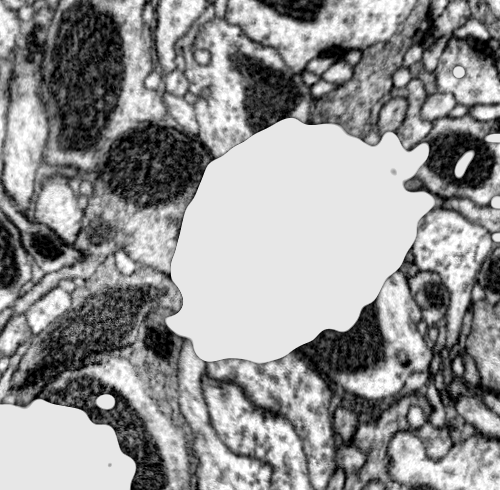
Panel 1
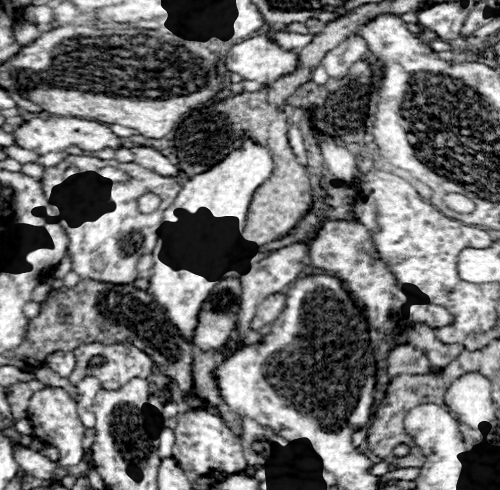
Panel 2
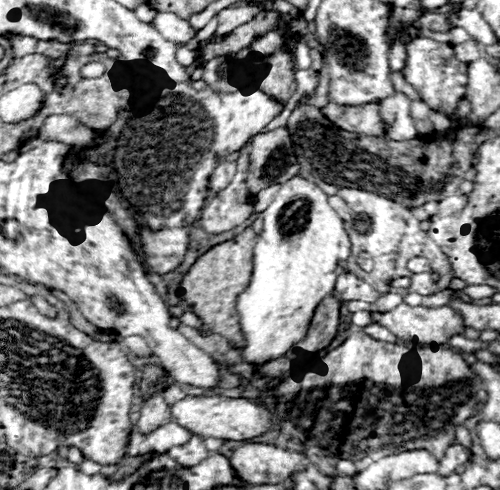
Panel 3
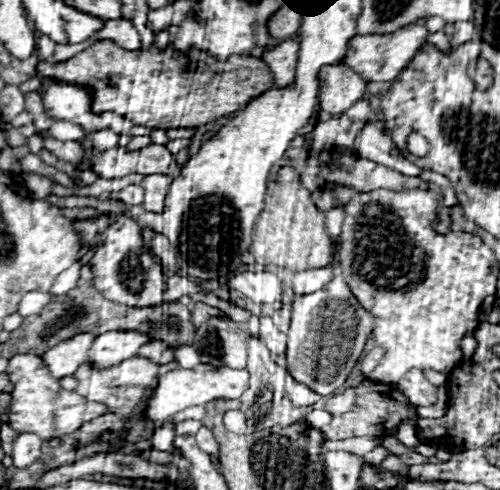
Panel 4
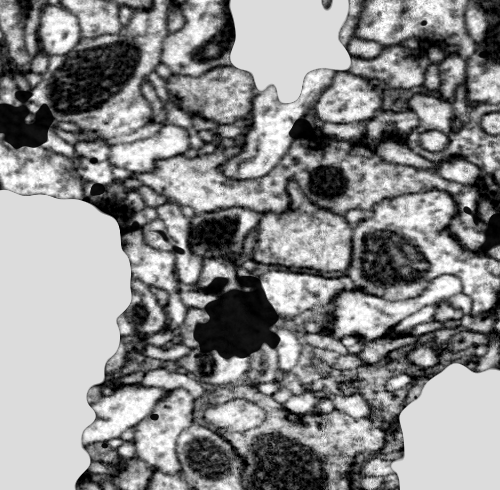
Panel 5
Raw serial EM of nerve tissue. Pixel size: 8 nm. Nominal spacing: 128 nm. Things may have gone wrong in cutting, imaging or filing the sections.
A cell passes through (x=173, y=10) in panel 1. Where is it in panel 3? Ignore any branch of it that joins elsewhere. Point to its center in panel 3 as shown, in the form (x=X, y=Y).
(x=423, y=323)

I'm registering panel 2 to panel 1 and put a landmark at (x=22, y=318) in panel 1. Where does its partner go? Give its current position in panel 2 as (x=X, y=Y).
(x=362, y=21)

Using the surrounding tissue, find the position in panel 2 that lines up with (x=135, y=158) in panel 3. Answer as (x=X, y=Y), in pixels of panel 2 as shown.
(x=355, y=345)

